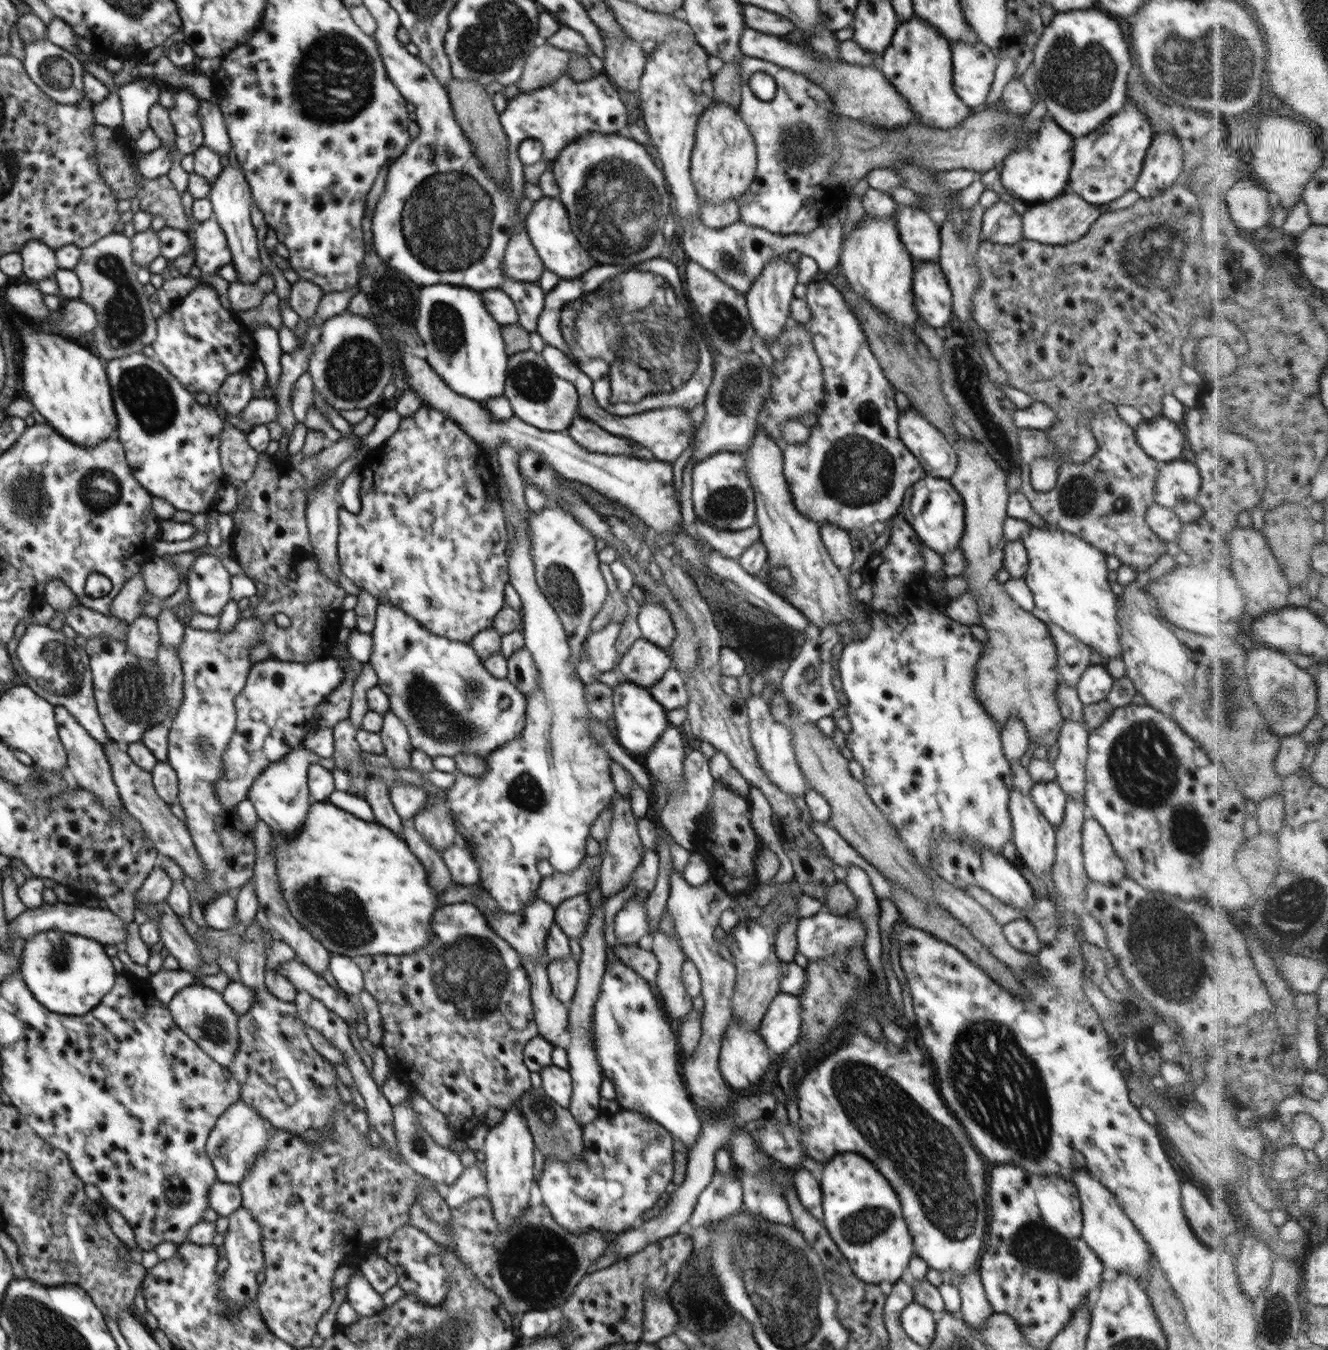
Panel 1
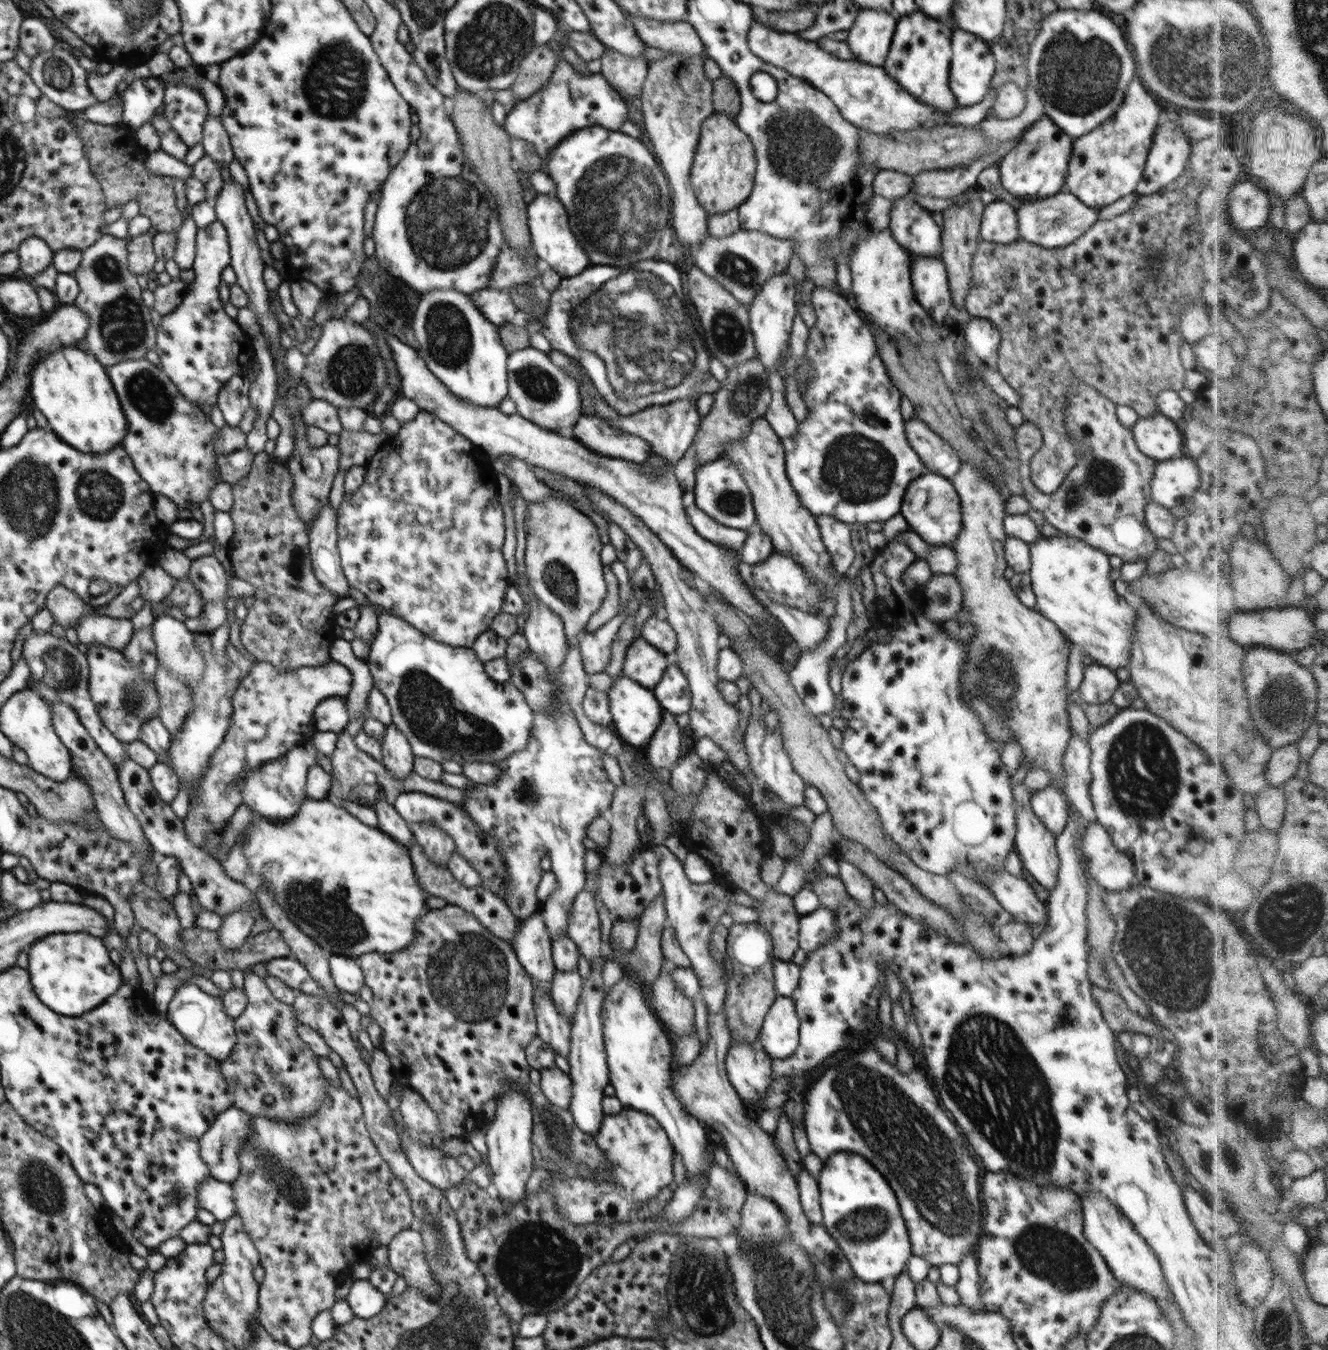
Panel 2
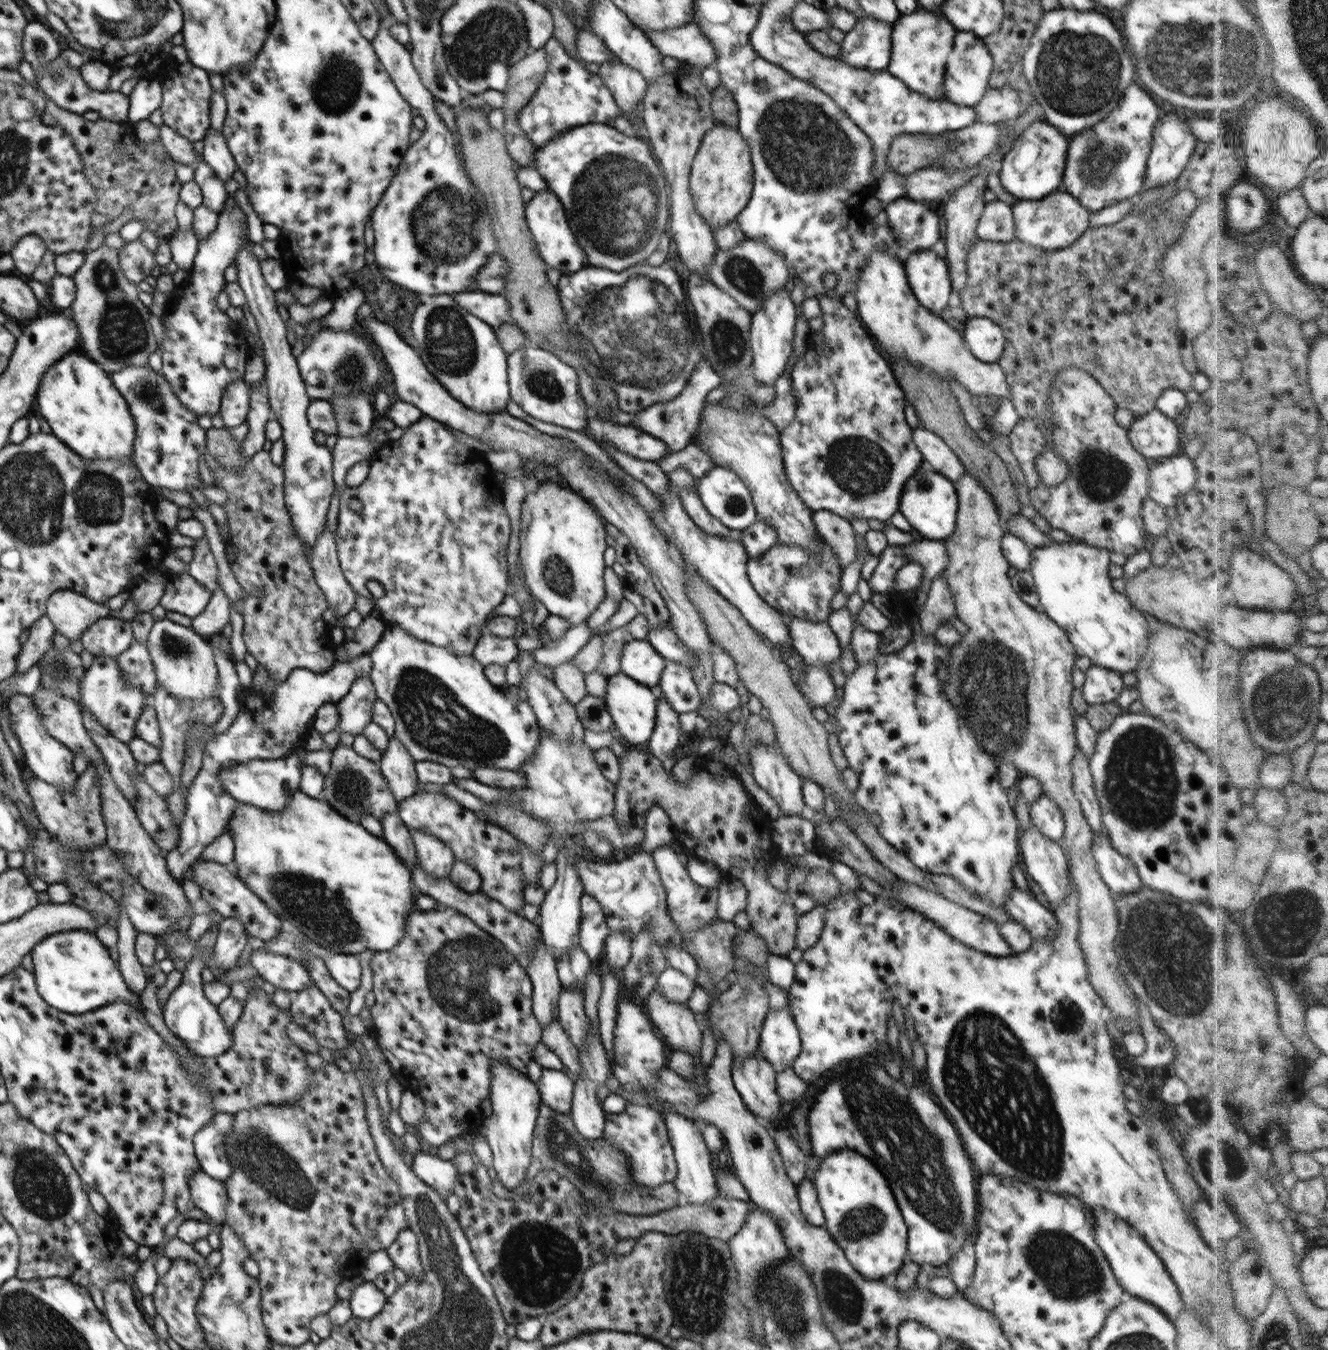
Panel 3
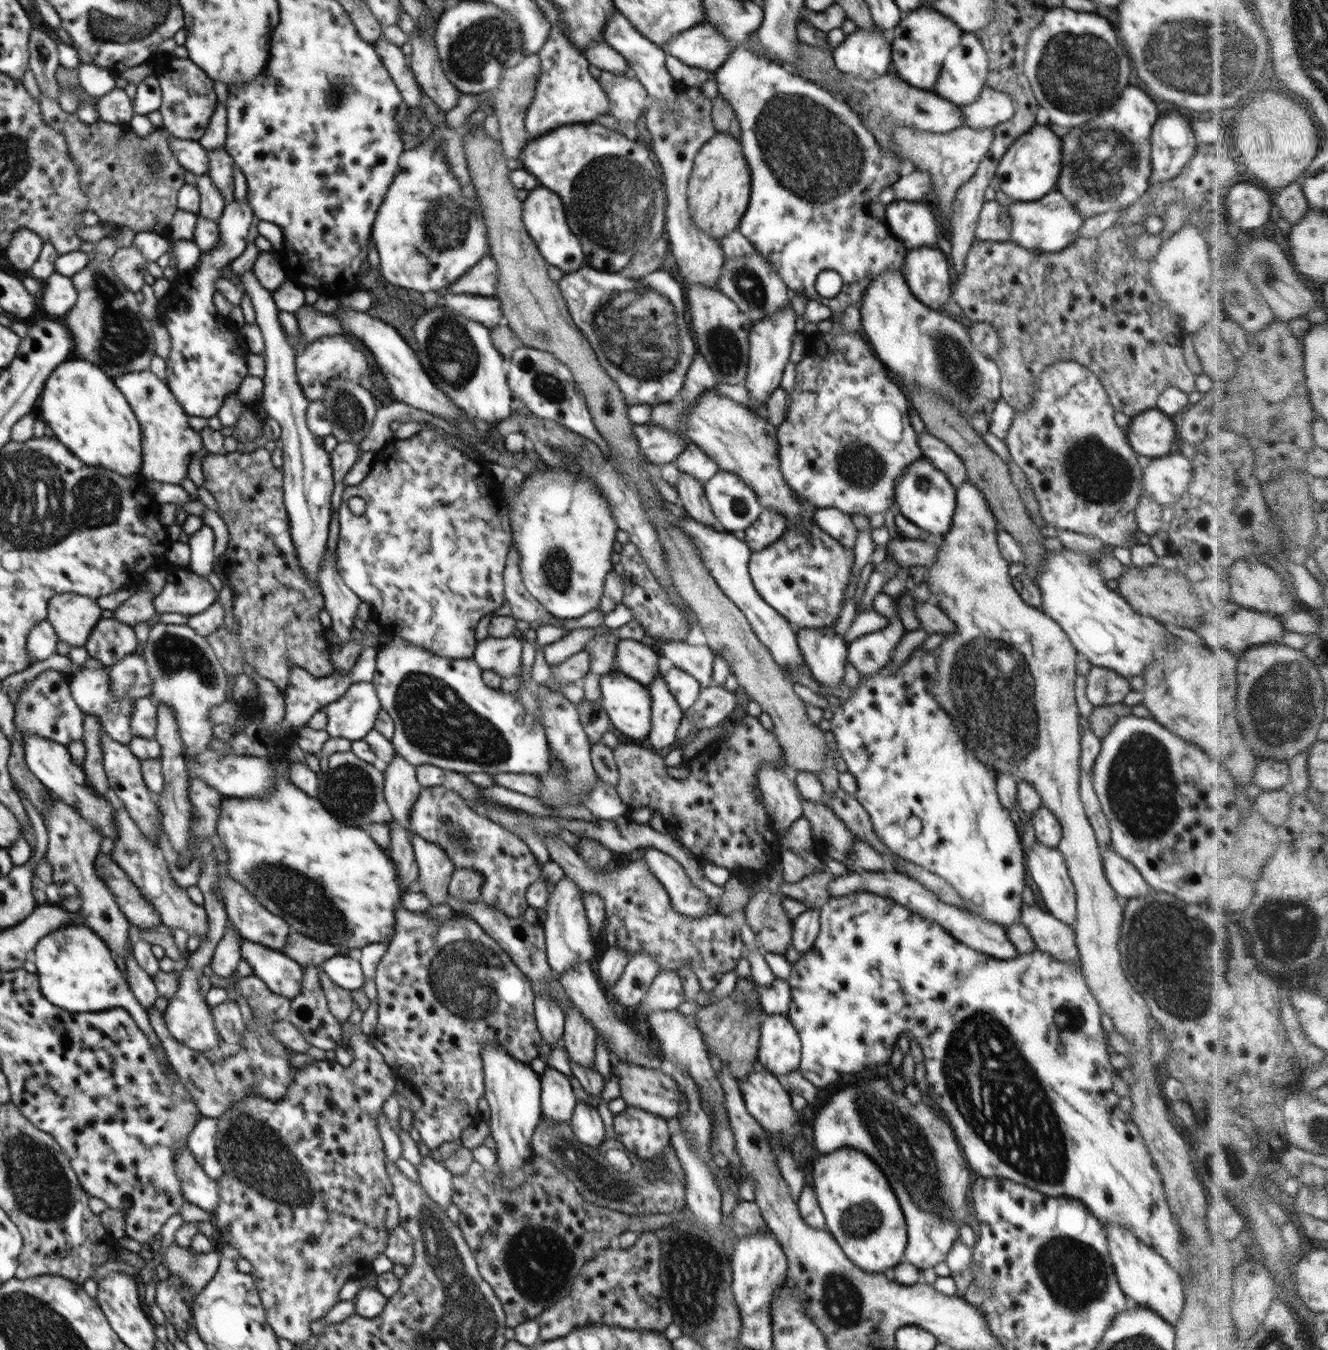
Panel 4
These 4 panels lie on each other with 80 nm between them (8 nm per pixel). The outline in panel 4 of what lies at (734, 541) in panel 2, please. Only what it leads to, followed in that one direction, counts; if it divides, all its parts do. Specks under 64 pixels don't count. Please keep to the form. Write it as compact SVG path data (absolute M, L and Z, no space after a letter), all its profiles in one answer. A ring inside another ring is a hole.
M679 471L677 485L675 486L679 492L679 505L684 507L690 518L696 520L696 522L722 529L706 498L703 483L692 474Z

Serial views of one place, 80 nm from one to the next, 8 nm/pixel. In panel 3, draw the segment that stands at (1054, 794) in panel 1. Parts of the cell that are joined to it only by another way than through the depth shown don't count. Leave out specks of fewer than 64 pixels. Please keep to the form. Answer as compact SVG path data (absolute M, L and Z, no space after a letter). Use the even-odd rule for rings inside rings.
M1048 797L1038 798L1030 808L1030 818L1036 829L1052 841L1060 841L1064 836L1064 817L1056 803Z

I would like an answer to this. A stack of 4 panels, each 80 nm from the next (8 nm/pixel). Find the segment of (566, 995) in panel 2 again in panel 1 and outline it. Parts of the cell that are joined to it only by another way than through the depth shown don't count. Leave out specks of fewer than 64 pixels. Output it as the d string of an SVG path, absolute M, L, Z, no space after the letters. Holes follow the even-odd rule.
M570 955L566 960L550 961L547 973L554 996L568 1008L576 992L579 965Z

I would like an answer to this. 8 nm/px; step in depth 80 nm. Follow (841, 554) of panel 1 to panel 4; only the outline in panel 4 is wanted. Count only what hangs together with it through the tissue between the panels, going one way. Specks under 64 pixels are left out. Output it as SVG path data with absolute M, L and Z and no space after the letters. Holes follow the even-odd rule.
M819 508L812 515L815 523L842 546L852 549L857 539L857 529L852 523L851 515L839 511L837 508Z

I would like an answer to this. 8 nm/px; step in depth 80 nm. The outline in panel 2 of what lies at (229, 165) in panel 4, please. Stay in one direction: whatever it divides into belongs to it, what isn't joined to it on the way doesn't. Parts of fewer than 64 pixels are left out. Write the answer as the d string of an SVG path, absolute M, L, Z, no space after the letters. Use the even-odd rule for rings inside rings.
M207 116L203 126L202 142L206 156L227 173L230 162L235 158L230 137L221 123L220 116Z

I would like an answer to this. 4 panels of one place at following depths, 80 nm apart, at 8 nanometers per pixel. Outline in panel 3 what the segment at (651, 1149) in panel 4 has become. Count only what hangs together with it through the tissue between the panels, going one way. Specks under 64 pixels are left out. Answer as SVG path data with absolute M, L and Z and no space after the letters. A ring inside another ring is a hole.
M626 1104L625 1109L618 1114L606 1113L602 1138L617 1146L627 1156L635 1181L647 1189L654 1189L677 1177L677 1162L664 1117L652 1107Z

